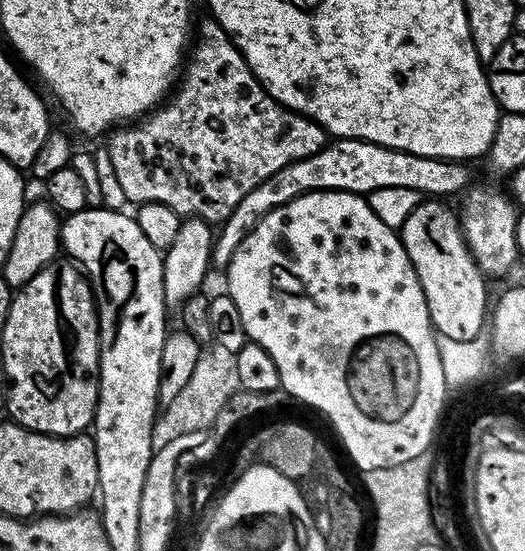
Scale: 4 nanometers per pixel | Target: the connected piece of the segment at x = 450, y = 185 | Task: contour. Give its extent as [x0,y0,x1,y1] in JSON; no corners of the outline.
[211,139,472,269]

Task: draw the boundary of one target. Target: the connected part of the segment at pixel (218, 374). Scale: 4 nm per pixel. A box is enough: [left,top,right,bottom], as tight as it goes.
[151,346,241,452]

